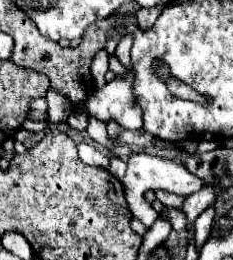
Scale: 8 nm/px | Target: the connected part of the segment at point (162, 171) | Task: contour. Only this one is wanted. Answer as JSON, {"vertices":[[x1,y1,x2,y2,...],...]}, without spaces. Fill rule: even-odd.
{"vertices":[[131,153,129,161,127,161,127,173,125,173,121,183,123,183,123,189,125,189,125,199,127,199,129,211,133,213,133,217,143,221,147,227,151,227,153,221,157,219,157,211,151,205,147,205,147,201,143,199,143,193,147,189,165,189,169,193,177,193,177,195,189,197,191,193,203,189,203,185,205,185,199,177,189,173,185,165,169,161,169,159,153,157,153,155,147,155,147,153]]}

